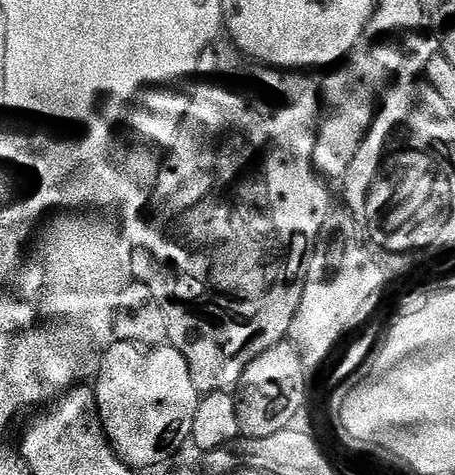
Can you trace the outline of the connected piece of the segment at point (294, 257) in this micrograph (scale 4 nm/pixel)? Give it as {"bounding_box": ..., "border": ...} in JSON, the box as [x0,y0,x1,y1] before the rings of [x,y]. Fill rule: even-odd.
{"bounding_box":[130,43,331,395],"border":[[[233,43],[222,44],[212,44],[200,55],[197,71],[198,86],[195,87],[194,93],[189,94],[190,102],[184,119],[162,158],[162,170],[158,172],[149,206],[140,224],[130,235],[132,278],[144,283],[144,287],[152,291],[156,303],[164,307],[164,320],[168,323],[167,342],[176,351],[180,351],[180,355],[184,355],[188,363],[188,371],[192,375],[192,383],[199,395],[233,390],[238,380],[244,375],[248,363],[252,363],[252,359],[264,355],[268,347],[289,338],[296,307],[300,307],[310,254],[314,252],[314,244],[320,235],[320,227],[324,227],[331,220],[329,218],[330,189],[326,186],[329,184],[314,167],[314,148],[320,124],[319,82],[317,80],[314,82],[310,78],[313,76],[302,71],[276,69],[273,65],[263,65],[241,53]]]}

